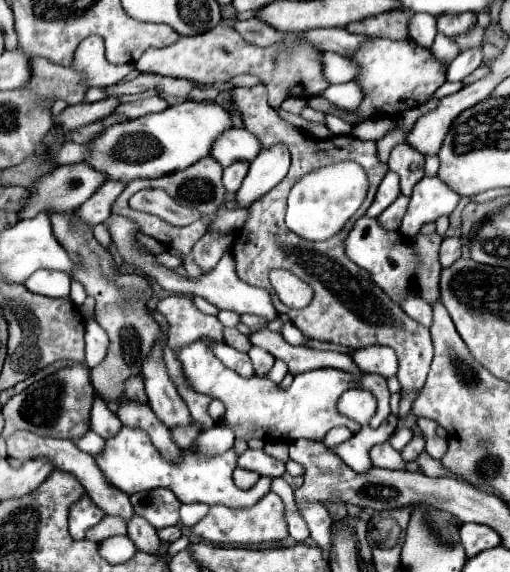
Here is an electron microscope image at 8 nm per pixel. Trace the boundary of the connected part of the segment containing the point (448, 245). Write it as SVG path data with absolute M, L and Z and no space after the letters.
M458 236L454 238L444 238L442 248L440 248L440 264L450 266L462 256L462 240Z

